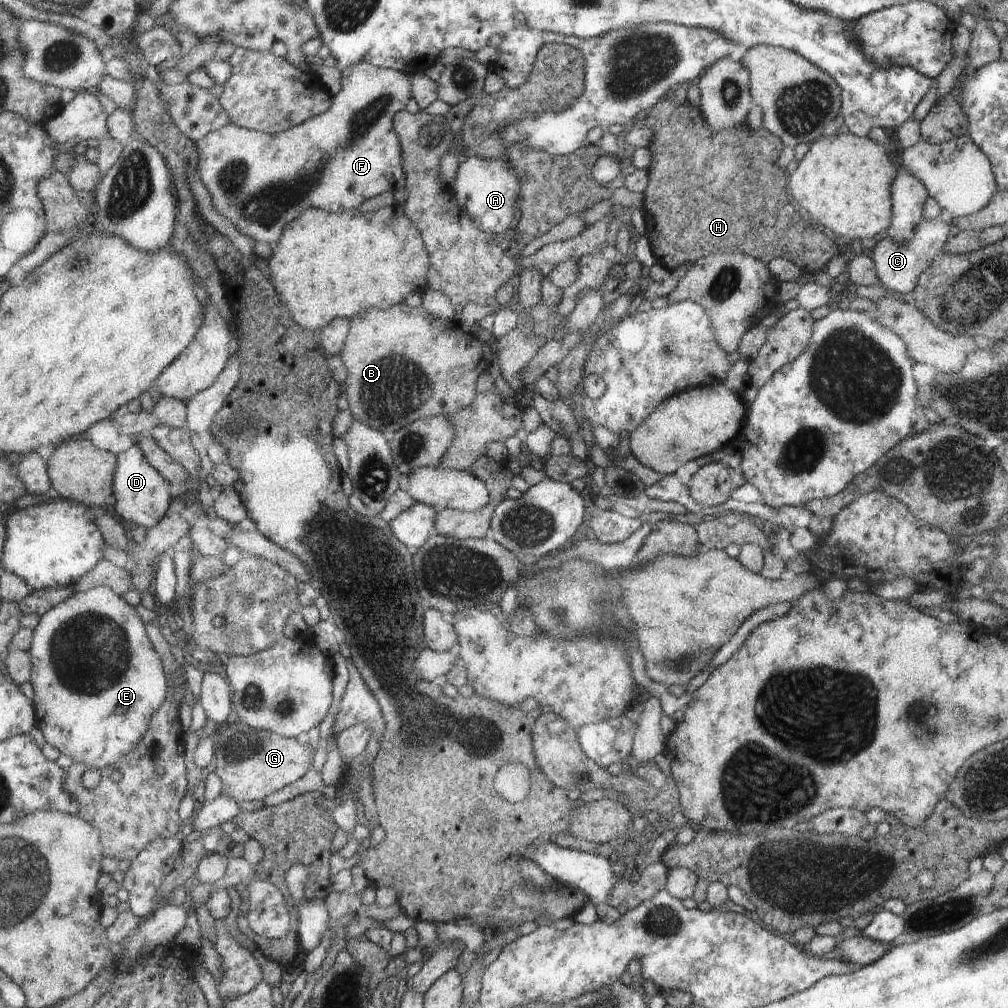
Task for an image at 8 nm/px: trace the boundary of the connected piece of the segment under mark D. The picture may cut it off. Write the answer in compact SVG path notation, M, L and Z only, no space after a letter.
M135 444L129 450L118 454L118 467L114 478L114 510L127 527L144 526L152 529L168 513L175 493L175 487L154 467Z

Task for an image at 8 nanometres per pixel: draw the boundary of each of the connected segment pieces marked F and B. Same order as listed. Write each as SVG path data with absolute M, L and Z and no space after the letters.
M369 62L351 64L345 68L341 68L341 72L342 90L334 96L332 108L327 113L307 120L305 124L295 126L295 128L291 128L291 130L287 130L287 132L281 134L271 135L247 130L247 128L230 123L225 129L211 133L203 141L197 143L201 154L201 162L198 164L200 179L211 194L212 204L216 211L223 217L226 217L241 235L246 235L253 239L253 241L265 241L273 248L279 245L281 238L284 237L285 226L291 220L301 218L311 208L339 214L347 210L360 209L366 201L376 198L385 192L394 193L397 190L401 190L401 188L406 189L407 176L404 170L404 155L393 120L400 111L405 111L405 106L407 106L409 98L412 98L412 80L410 76L402 70L397 71L391 68L379 67Z
M399 304L399 306L392 306L389 310L371 308L371 310L364 310L361 314L356 314L351 318L352 322L349 336L346 340L345 348L340 354L342 361L345 362L349 378L346 379L347 390L346 396L349 404L349 410L354 416L354 419L364 422L367 426L381 431L390 441L395 431L405 428L412 422L417 422L420 418L433 417L435 415L448 416L451 412L467 408L471 406L478 397L478 380L481 374L489 370L491 364L498 363L498 339L492 333L488 333L481 328L480 325L472 325L463 321L460 316L455 316L450 319L442 319L433 316L425 306L409 306L409 304Z

